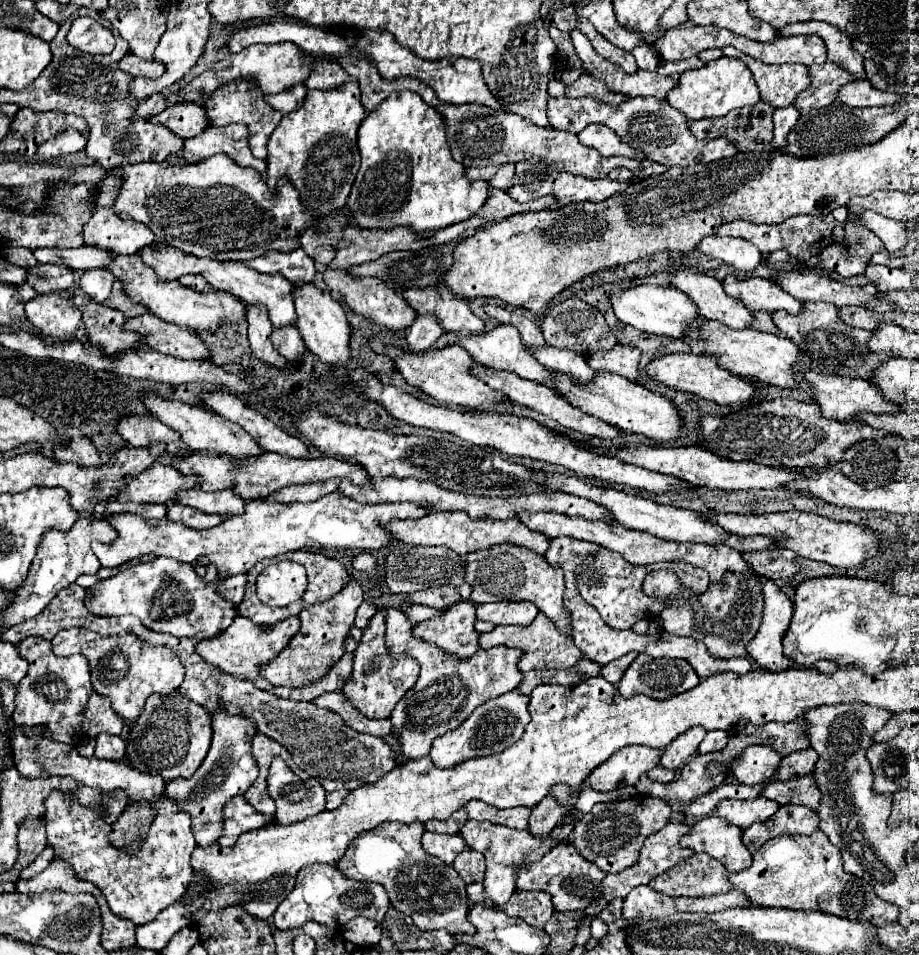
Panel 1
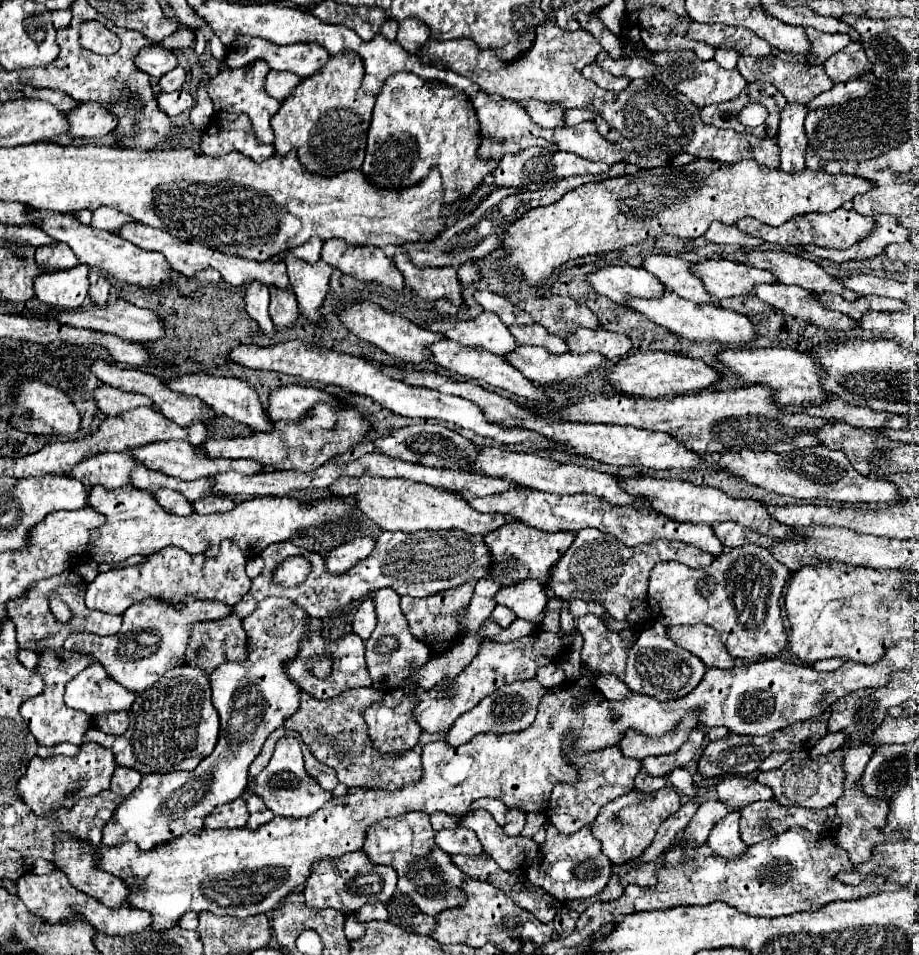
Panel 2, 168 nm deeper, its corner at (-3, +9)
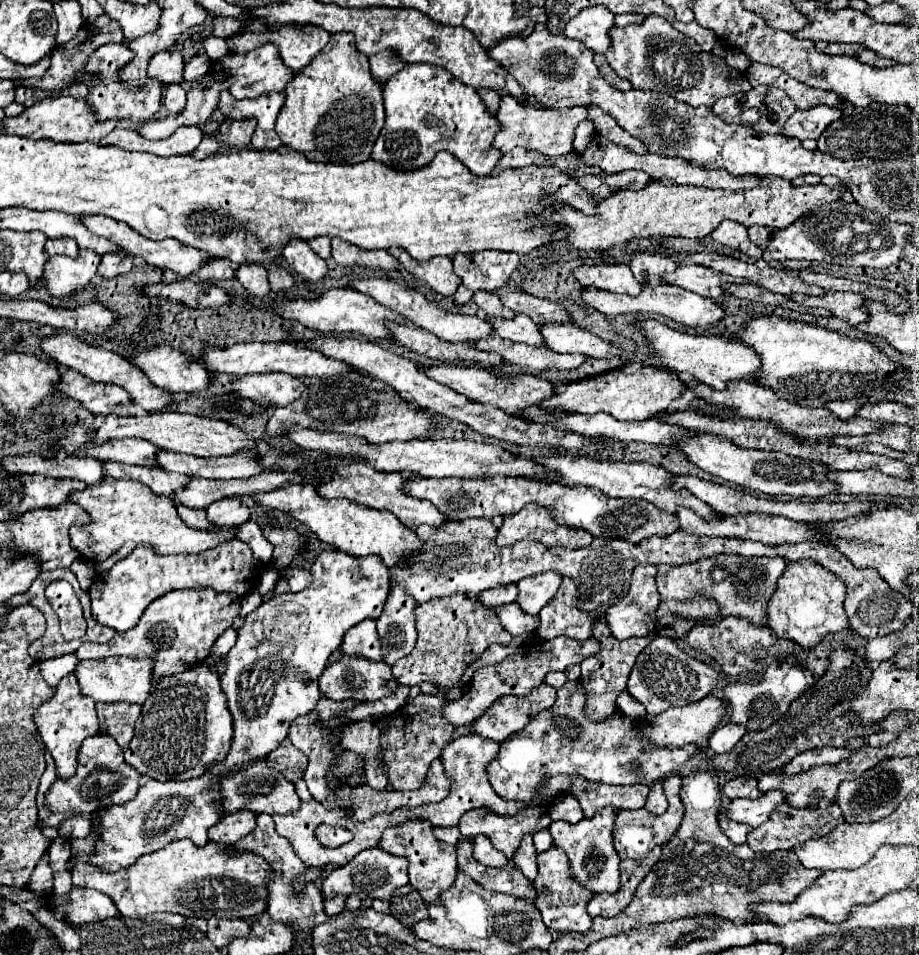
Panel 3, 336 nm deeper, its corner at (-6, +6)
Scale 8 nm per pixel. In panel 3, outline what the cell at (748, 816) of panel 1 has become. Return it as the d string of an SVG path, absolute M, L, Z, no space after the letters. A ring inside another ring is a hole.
M735 778L735 780L729 780L725 786L723 786L723 794L729 798L729 800L737 800L737 798L759 798L761 792L757 788L757 780L755 778Z

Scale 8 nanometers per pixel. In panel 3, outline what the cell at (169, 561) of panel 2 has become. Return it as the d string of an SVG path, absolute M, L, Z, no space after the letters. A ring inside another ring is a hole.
M241 540L221 542L213 550L201 554L179 554L179 556L161 556L153 546L137 546L127 558L119 560L111 570L99 574L89 588L93 618L117 632L131 630L145 608L159 596L179 588L197 588L209 586L217 592L233 592L245 596L255 588L255 562L251 548Z

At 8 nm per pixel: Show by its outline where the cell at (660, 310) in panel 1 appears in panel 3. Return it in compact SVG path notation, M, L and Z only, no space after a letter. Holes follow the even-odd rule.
M601 264L601 266L577 266L573 276L585 288L599 288L629 296L639 296L641 284L633 278L629 266L625 264Z

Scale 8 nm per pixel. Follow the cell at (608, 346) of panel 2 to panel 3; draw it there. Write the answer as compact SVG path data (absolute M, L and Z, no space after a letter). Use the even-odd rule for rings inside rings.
M543 324L541 328L543 342L549 350L555 352L577 352L591 358L611 358L621 354L621 348L603 342L599 336L581 330L579 326L567 324Z

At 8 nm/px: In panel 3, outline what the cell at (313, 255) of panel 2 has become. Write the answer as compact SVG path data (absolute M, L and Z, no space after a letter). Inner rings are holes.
M317 236L317 238L311 238L309 244L311 244L311 248L313 248L321 258L327 260L327 258L331 256L331 240L329 240L329 238Z

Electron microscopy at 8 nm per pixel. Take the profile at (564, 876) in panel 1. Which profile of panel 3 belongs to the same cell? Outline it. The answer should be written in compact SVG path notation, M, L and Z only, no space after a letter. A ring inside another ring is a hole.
M605 806L593 818L583 818L577 824L569 824L569 822L559 820L559 822L553 822L549 826L549 832L555 840L555 846L559 846L567 852L575 878L585 888L593 890L595 894L599 894L599 892L613 894L619 888L619 862L621 862L621 858L617 856L613 842L611 842L615 814L617 814L617 810L613 810L613 806Z

